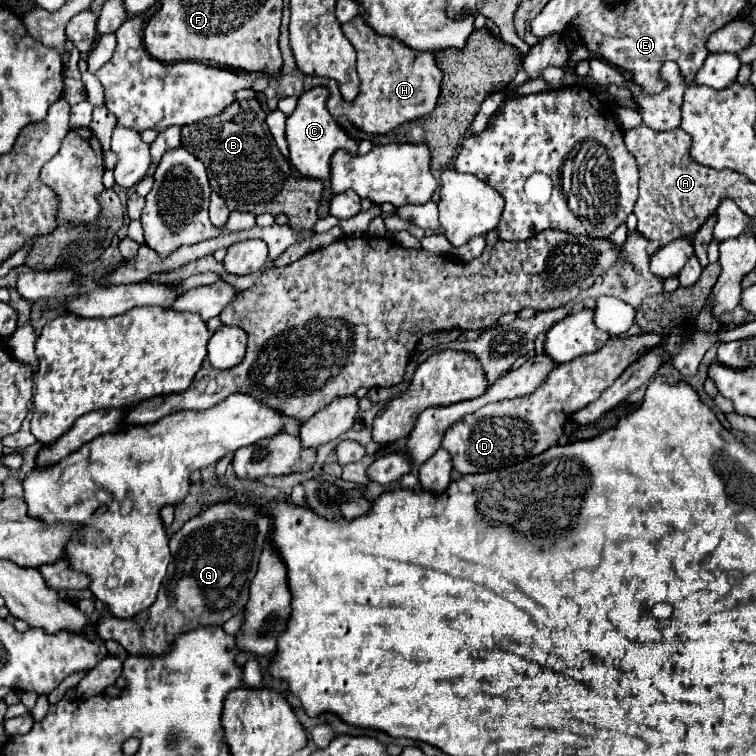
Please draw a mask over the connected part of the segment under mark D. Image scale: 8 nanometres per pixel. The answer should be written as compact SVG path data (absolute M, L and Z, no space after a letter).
M637 334L625 338L611 336L601 350L559 364L551 372L549 380L533 394L487 404L455 422L451 428L447 428L443 438L443 448L453 456L453 468L459 474L501 470L549 450L557 444L571 414L597 400L599 394L607 390L629 364L639 360L657 344L661 344L661 336L657 334Z

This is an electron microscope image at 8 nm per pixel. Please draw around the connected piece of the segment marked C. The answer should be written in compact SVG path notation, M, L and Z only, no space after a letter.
M317 86L299 96L295 112L287 118L287 142L289 142L289 160L291 164L307 178L317 178L327 182L331 176L331 156L335 150L343 148L351 154L357 154L359 142L349 138L349 134L335 122L327 110L329 88Z

